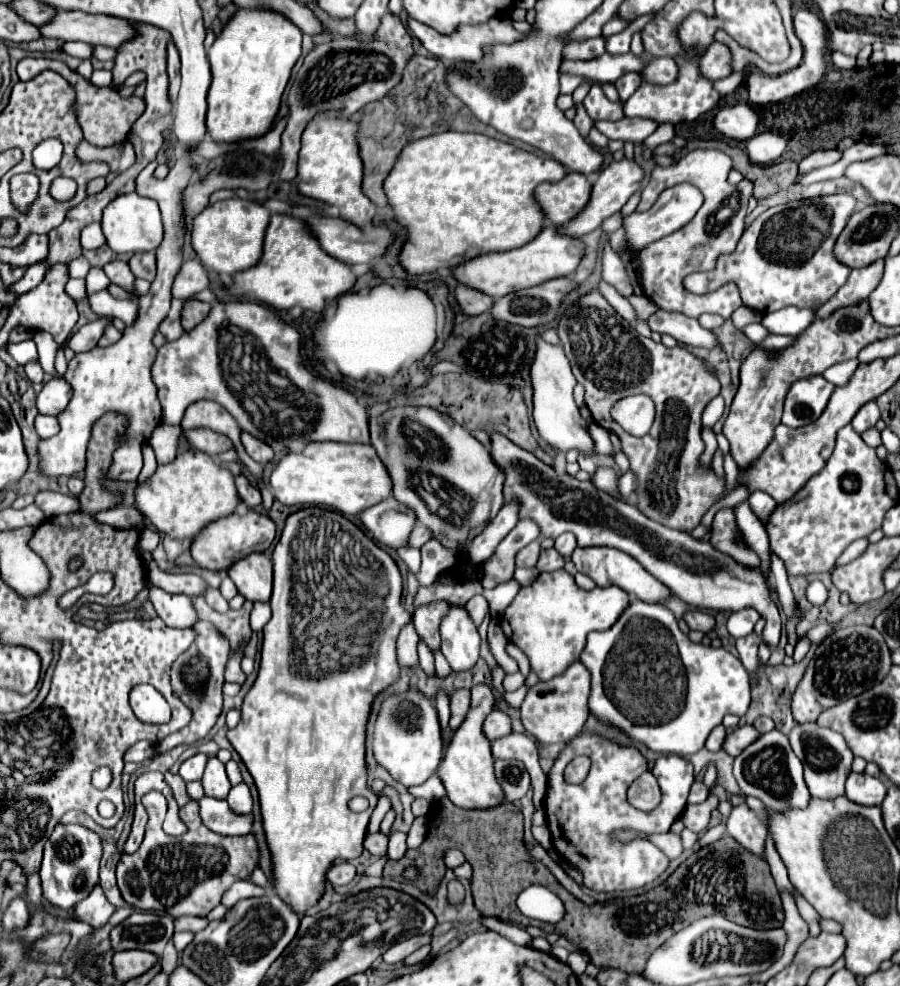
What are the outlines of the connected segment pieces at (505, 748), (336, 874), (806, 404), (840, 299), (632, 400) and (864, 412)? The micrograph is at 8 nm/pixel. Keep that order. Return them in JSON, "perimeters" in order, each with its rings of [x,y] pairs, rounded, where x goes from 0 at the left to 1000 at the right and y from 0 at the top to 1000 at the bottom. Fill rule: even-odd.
{"perimeters":[[[[567,742],[562,748],[553,748],[547,753],[547,766],[549,770],[571,769],[580,771],[584,775],[584,781],[587,781],[591,795],[593,795],[593,809],[591,809],[593,817],[604,819],[607,799],[602,795],[607,795],[607,785],[602,783],[602,779],[598,775],[596,753],[584,744]]],[[[376,874],[364,882],[364,892],[369,895],[369,899],[389,897],[393,888],[396,888],[396,880],[389,874]]],[[[916,381],[891,383],[889,387],[880,387],[873,406],[871,406],[871,420],[869,430],[876,434],[889,434],[909,426],[916,418],[927,391],[918,387]]],[[[973,264],[962,272],[947,273],[942,286],[916,310],[909,312],[907,320],[918,323],[920,318],[924,318],[927,314],[931,314],[936,310],[947,310],[947,308],[953,308],[956,304],[964,302],[967,296],[970,296],[979,286],[981,277],[982,264]]],[[[707,400],[691,404],[680,412],[680,424],[702,442],[720,440],[727,428],[727,408],[722,402]]],[[[964,408],[964,410],[960,410],[960,412],[953,416],[953,420],[947,424],[944,430],[949,432],[949,436],[951,436],[953,440],[958,440],[958,438],[971,434],[976,426],[978,426],[978,416],[976,416],[973,408]]]]}

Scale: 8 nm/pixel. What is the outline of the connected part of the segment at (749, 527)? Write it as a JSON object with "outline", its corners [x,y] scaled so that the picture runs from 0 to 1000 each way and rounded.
{"outline":[[[829,509],[818,511],[813,517],[816,517],[818,531],[820,531],[820,535],[827,542],[829,552],[844,566],[844,576],[847,578],[856,578],[856,554],[853,554],[853,544],[851,544],[851,538],[849,538],[847,529],[833,519],[833,513]]]}

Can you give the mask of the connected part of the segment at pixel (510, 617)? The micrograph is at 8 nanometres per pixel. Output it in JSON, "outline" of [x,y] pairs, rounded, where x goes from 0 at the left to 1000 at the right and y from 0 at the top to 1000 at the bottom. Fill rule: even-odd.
{"outline":[[[629,578],[600,580],[589,592],[578,596],[576,604],[558,625],[558,639],[589,669],[591,680],[600,690],[611,690],[624,684],[636,671],[644,667],[653,641],[676,639],[689,623],[698,617],[700,604],[687,594],[647,598]]]}

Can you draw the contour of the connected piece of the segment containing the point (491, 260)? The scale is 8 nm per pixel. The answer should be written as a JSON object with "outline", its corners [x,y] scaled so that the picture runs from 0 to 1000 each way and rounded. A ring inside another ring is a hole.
{"outline":[[[607,229],[600,239],[596,239],[591,245],[564,254],[564,256],[547,256],[547,258],[533,258],[533,262],[527,262],[524,266],[513,266],[511,270],[502,272],[502,280],[527,294],[536,294],[536,298],[542,298],[547,302],[562,300],[567,296],[596,290],[611,282],[622,282],[640,274],[644,262],[649,258],[649,247],[642,241],[631,241],[618,233],[618,229]]]}

